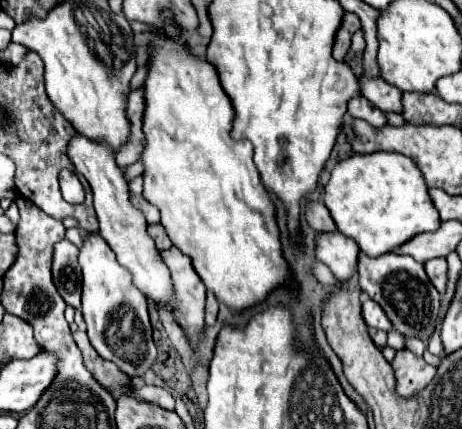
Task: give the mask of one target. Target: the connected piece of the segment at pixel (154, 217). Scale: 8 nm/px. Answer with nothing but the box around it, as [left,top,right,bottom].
[132,197,160,225]

